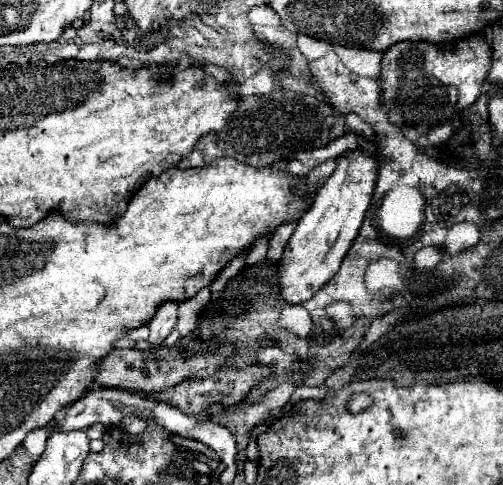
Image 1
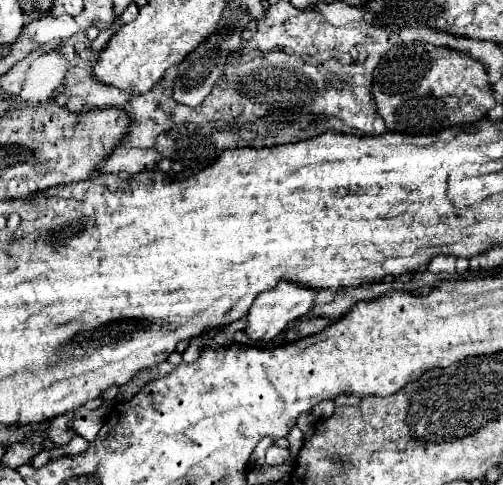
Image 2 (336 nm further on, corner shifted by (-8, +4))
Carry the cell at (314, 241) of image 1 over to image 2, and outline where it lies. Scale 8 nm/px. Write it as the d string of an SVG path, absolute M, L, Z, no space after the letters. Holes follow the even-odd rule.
M286 280L278 282L278 286L264 290L260 296L256 296L256 300L254 300L254 304L246 316L244 334L250 340L264 340L264 342L274 340L278 334L282 334L290 326L290 322L298 320L300 316L304 316L314 306L314 298L316 298L316 290L298 286L298 284L292 284Z

